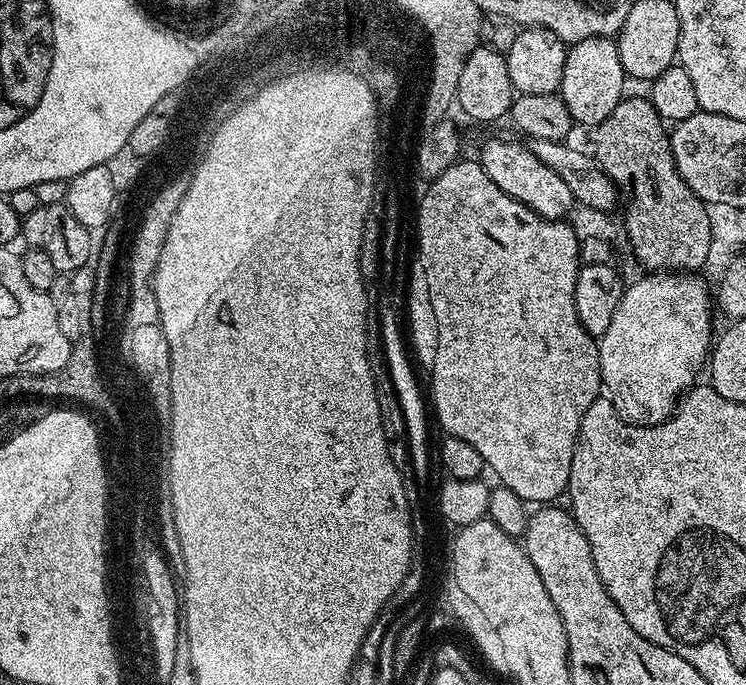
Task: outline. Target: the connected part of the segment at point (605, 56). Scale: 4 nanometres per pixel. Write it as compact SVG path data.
M607 36L586 38L568 48L558 95L566 102L566 110L570 110L577 125L595 126L603 122L625 95L624 80L626 73L622 66L619 43Z

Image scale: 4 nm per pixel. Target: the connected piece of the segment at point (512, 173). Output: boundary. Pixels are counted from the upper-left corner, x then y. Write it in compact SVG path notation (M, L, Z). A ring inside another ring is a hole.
M488 140L484 144L484 149L478 155L478 162L490 174L494 186L510 198L522 202L530 210L534 210L542 218L547 220L559 220L567 217L567 212L574 208L574 201L566 182L546 166L532 153L531 147L515 144L512 140Z

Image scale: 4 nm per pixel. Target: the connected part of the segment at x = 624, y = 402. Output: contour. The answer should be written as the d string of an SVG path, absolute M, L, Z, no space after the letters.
M652 270L625 287L606 334L598 340L602 388L622 420L649 428L674 415L680 397L697 383L696 375L709 359L714 344L712 312L714 296L710 284L708 288L700 274L692 270Z

